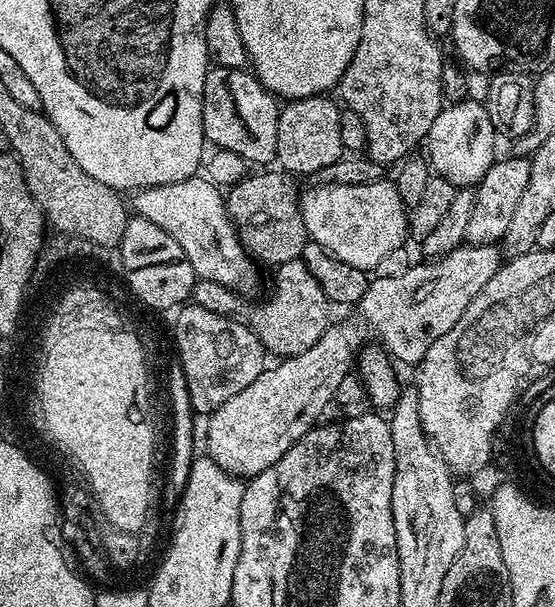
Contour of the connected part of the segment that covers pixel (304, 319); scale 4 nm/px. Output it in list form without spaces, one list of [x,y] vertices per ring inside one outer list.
[[[303,258],[286,261],[275,268],[276,284],[272,287],[272,296],[265,303],[256,303],[251,307],[249,300],[238,291],[231,291],[218,281],[197,278],[192,287],[191,302],[202,305],[202,309],[211,309],[214,313],[231,315],[251,327],[258,336],[265,352],[276,354],[276,357],[287,357],[306,353],[326,333],[330,325],[328,310],[330,304],[322,285],[314,278],[314,273],[306,269]]]

